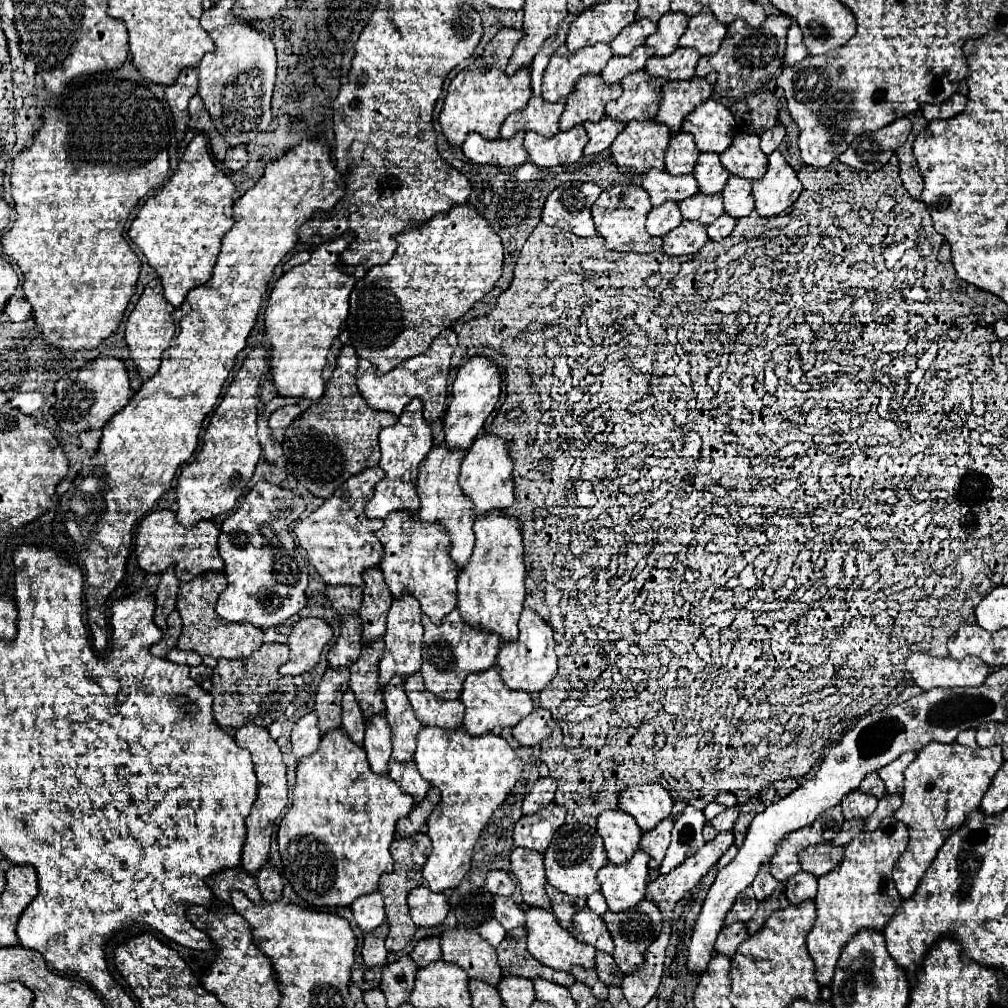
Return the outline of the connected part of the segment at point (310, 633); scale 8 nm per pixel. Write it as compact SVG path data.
M300 618L288 634L290 658L280 666L282 674L304 674L316 666L324 646L332 640L332 628L320 618Z

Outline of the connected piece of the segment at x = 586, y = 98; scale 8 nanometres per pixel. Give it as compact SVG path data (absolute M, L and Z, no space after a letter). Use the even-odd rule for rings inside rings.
M600 74L582 76L568 94L566 110L560 118L560 128L570 130L586 120L598 122L604 116L604 106L622 94L620 84L606 84Z

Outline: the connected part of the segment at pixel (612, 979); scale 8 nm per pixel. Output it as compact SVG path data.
M602 950L596 952L596 972L598 972L600 980L604 984L608 984L608 986L610 984L614 984L614 986L620 986L622 984L622 978L624 978L622 970L618 970L614 958L610 954L602 952Z

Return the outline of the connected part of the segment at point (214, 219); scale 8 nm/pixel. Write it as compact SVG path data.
M196 134L188 144L176 172L170 180L152 194L134 218L128 236L144 252L150 266L158 272L164 284L164 298L178 308L186 294L206 284L212 276L220 242L224 234L234 226L232 204L234 204L232 180L214 164L208 152L208 140L204 134Z

